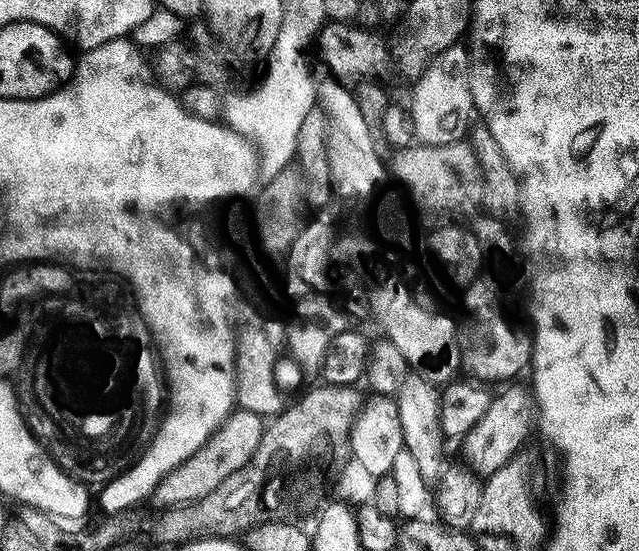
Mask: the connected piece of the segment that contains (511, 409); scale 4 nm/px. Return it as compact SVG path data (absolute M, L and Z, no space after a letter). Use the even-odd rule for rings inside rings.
M521 383L514 384L505 394L494 396L491 407L483 419L470 433L463 438L465 444L464 464L472 469L478 477L486 479L497 471L525 448L529 440L529 428L535 425L535 402L533 394Z

